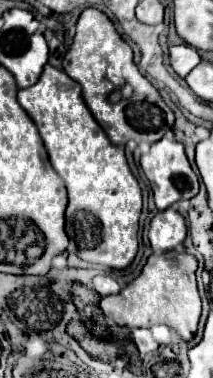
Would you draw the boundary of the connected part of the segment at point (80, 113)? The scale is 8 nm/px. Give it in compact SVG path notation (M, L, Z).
M52 65L44 67L44 75L38 79L38 83L18 91L18 103L36 123L42 135L42 141L46 145L50 163L54 171L66 183L66 189L68 189L66 233L72 245L76 247L78 257L96 265L110 267L110 269L126 269L138 253L138 229L140 229L138 219L142 213L142 189L128 167L124 149L108 141L106 133L88 111L80 93L80 85L74 79L70 79L64 71L54 69Z

